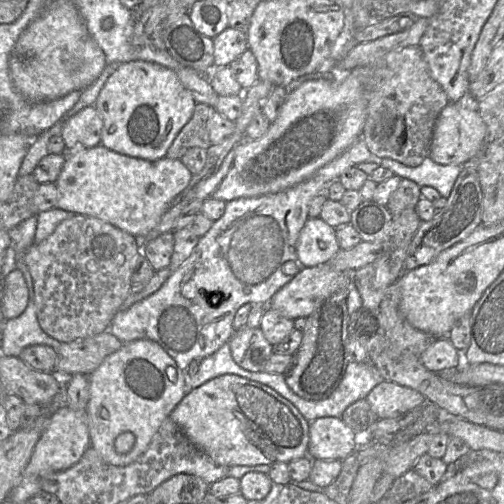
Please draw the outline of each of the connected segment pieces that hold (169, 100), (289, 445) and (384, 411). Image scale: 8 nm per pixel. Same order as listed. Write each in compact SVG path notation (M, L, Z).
M143 60L121 63L93 105L103 120L101 145L149 161L161 159L191 118L195 105L191 92L183 86L175 70Z
M234 374L188 390L169 417L194 445L221 466L271 466L308 456L309 421L272 388Z
M387 380L376 385L366 399L379 419L422 408L427 402L419 391Z

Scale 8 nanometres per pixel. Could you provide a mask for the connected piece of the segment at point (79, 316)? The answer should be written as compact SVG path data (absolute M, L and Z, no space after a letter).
M73 214L45 240L30 246L23 260L33 280L41 329L60 343L108 331L132 288L131 276L142 254L139 238L98 218Z

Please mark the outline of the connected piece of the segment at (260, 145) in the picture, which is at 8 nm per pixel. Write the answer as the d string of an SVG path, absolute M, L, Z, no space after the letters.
M359 68L338 73L336 77L318 77L303 82L287 93L276 119L267 132L255 140L243 140L236 144L224 158L217 172L194 188L196 199L218 199L229 202L236 198L257 197L277 193L293 187L333 161L362 136L367 116L365 90L358 78Z

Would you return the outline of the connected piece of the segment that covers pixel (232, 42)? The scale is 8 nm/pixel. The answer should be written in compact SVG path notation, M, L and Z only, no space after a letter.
M227 27L213 38L214 66L228 66L248 49L246 30Z

